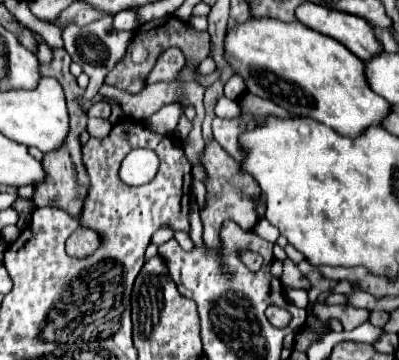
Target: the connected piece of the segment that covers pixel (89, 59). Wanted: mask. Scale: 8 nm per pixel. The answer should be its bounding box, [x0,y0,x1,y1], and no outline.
[61,16,133,106]

